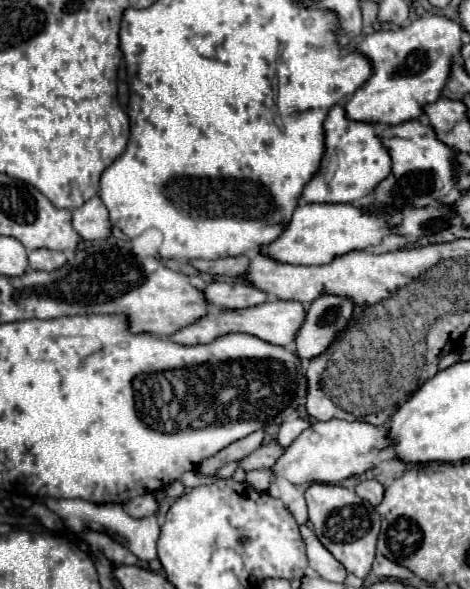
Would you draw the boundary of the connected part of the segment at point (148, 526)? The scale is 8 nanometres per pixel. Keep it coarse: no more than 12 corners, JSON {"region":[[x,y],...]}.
{"region":[[45,498],[75,534],[107,530],[139,560],[157,558],[155,516],[119,504]]}

